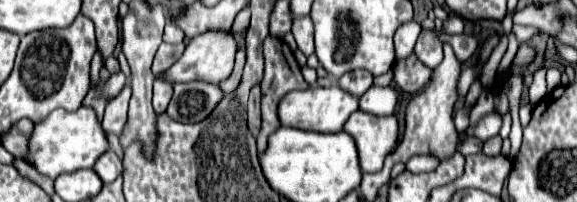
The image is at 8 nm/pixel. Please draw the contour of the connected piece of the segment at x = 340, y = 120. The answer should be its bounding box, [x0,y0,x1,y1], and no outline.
[277,86,359,132]

